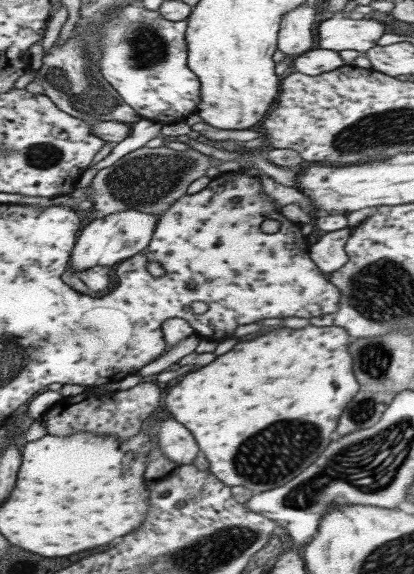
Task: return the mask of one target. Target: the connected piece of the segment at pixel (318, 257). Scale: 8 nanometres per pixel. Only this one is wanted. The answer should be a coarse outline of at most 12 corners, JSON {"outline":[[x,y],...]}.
{"outline":[[349,228],[327,232],[309,248],[323,274],[347,262]]}

